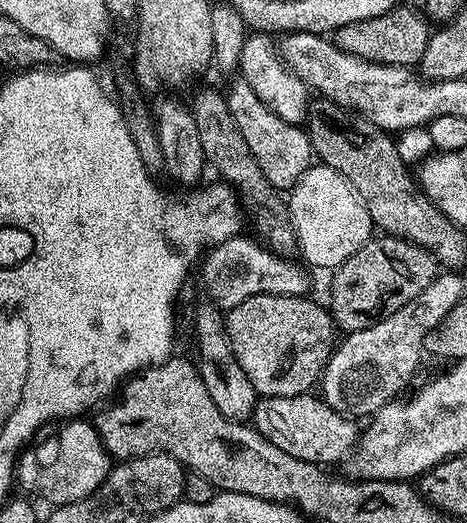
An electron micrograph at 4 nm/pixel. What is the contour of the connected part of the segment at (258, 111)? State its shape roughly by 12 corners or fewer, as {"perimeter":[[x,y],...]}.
{"perimeter":[[236,79],[225,96],[271,188],[313,164],[306,128],[281,119]]}

